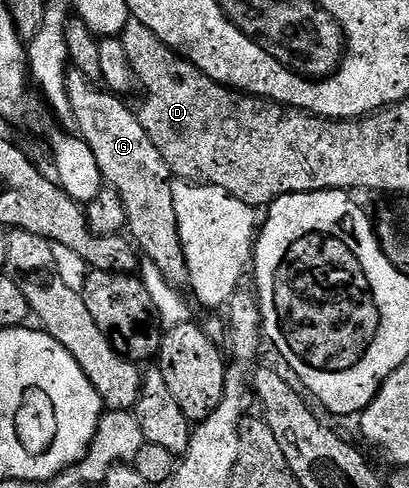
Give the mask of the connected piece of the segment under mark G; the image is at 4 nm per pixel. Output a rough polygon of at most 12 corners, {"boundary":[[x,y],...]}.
{"boundary":[[69,70],[68,105],[127,230],[169,283],[188,266],[174,176],[139,114]]}

